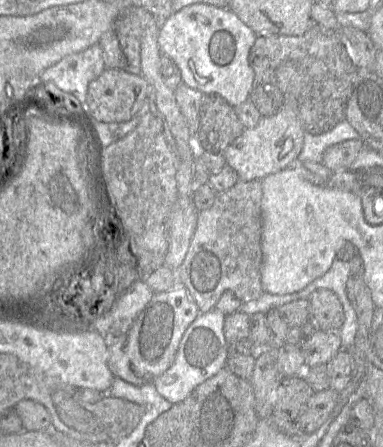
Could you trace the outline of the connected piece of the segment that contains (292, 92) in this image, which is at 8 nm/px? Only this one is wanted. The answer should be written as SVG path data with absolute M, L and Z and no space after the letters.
M286 61L277 67L275 77L284 96L280 110L273 116L261 117L256 126L245 128L224 151L226 164L237 172L239 181L262 180L290 167L302 150L305 130L298 114L298 100L303 88L303 70L296 62Z

